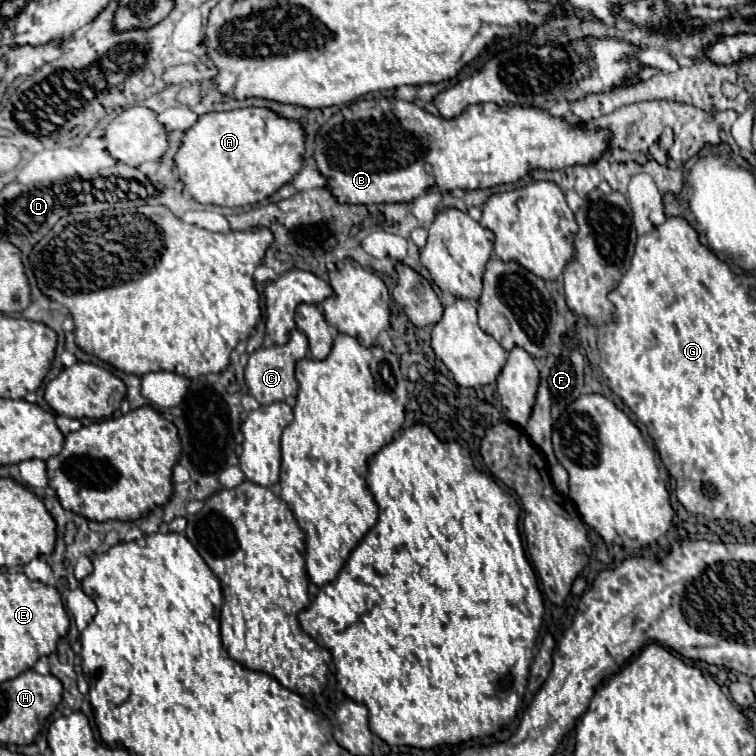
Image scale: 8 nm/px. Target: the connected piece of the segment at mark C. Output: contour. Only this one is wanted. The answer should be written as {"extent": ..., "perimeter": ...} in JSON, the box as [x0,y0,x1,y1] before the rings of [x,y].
{"extent":[246,330,308,404],"perimeter":[[[300,330],[290,332],[290,340],[282,346],[274,344],[270,348],[258,348],[250,354],[246,364],[246,386],[250,394],[258,400],[258,404],[272,404],[278,400],[286,400],[288,396],[296,396],[296,378],[294,378],[294,366],[296,360],[304,358],[308,354],[308,340]]]}

